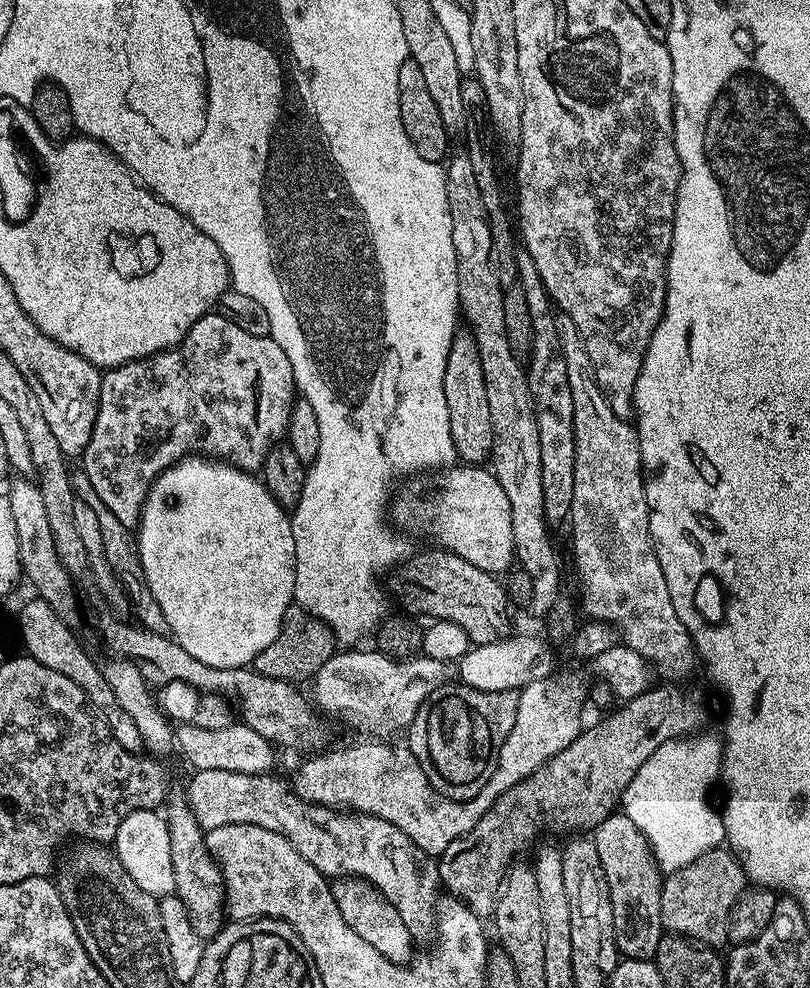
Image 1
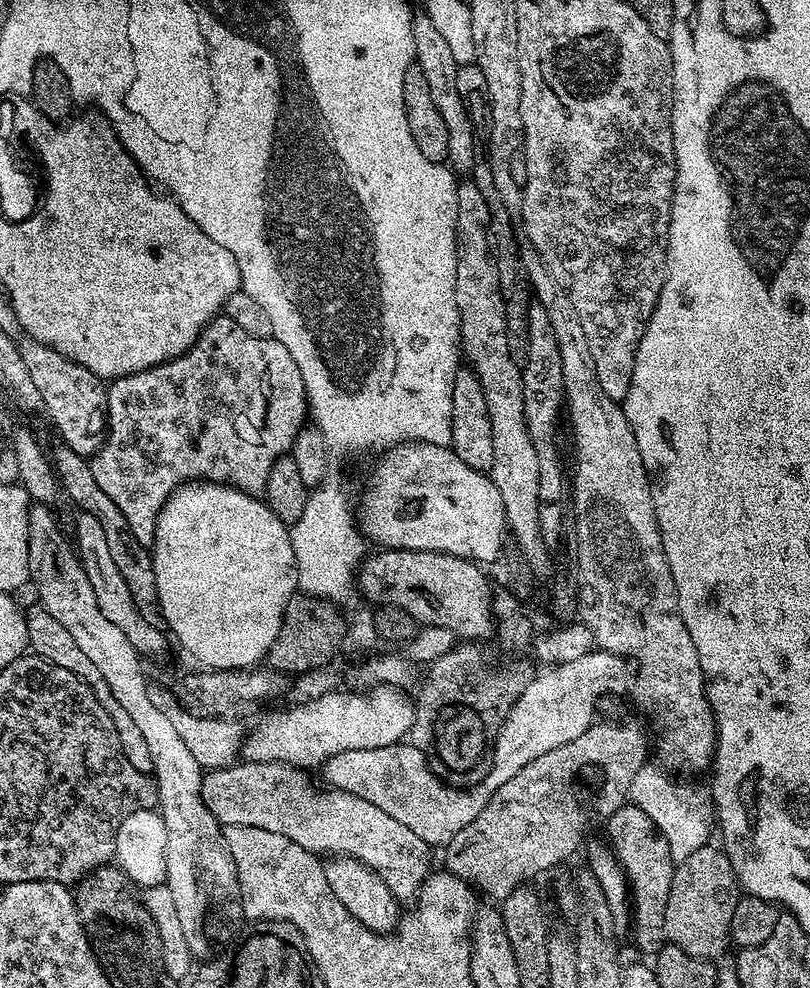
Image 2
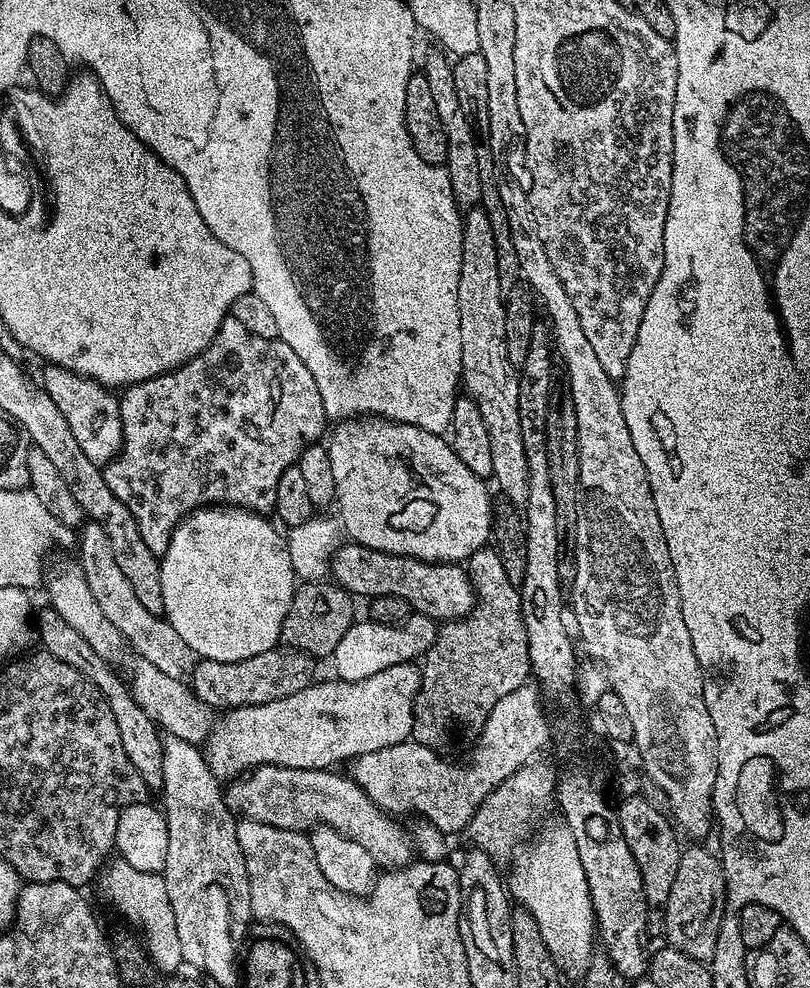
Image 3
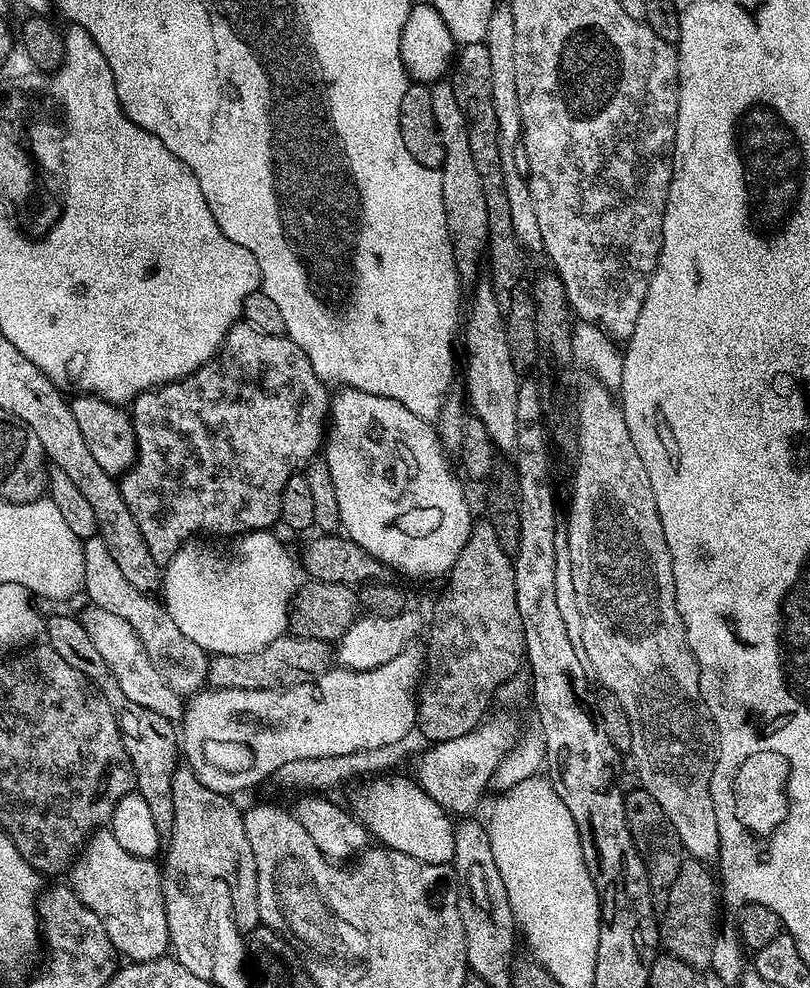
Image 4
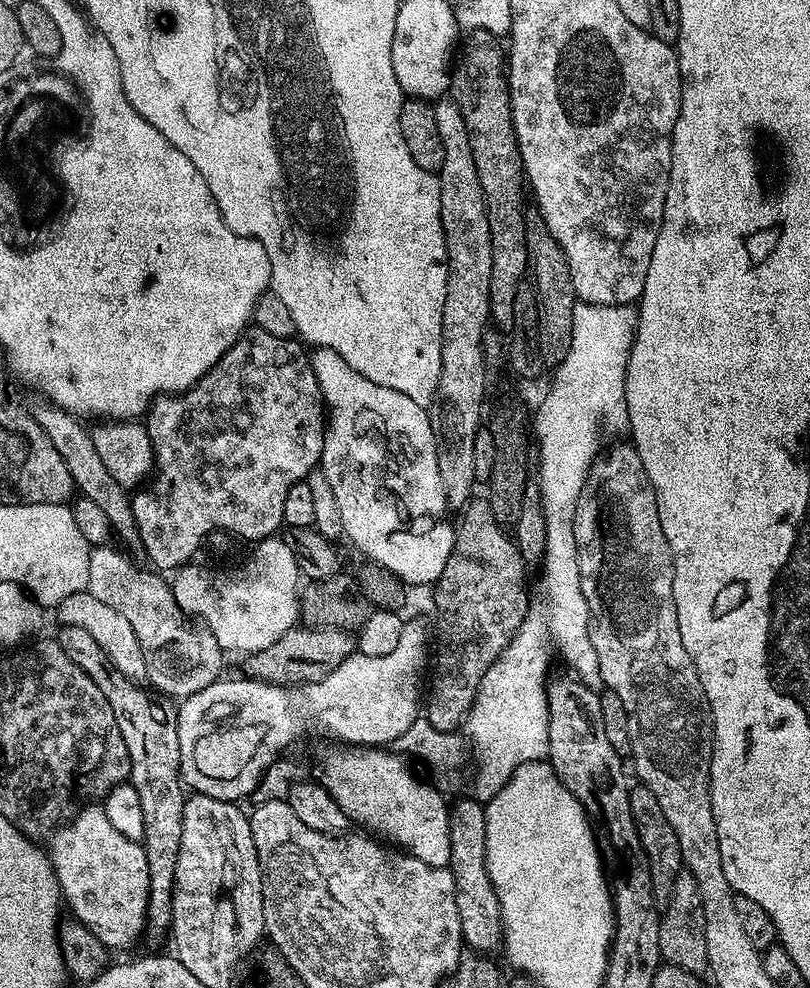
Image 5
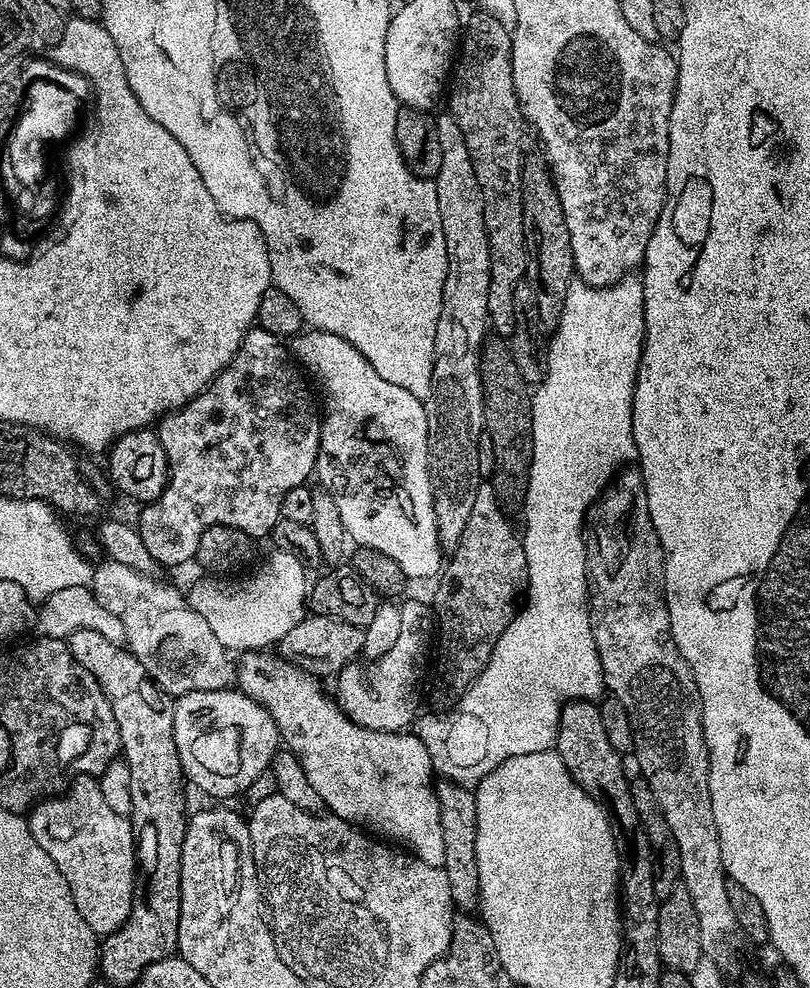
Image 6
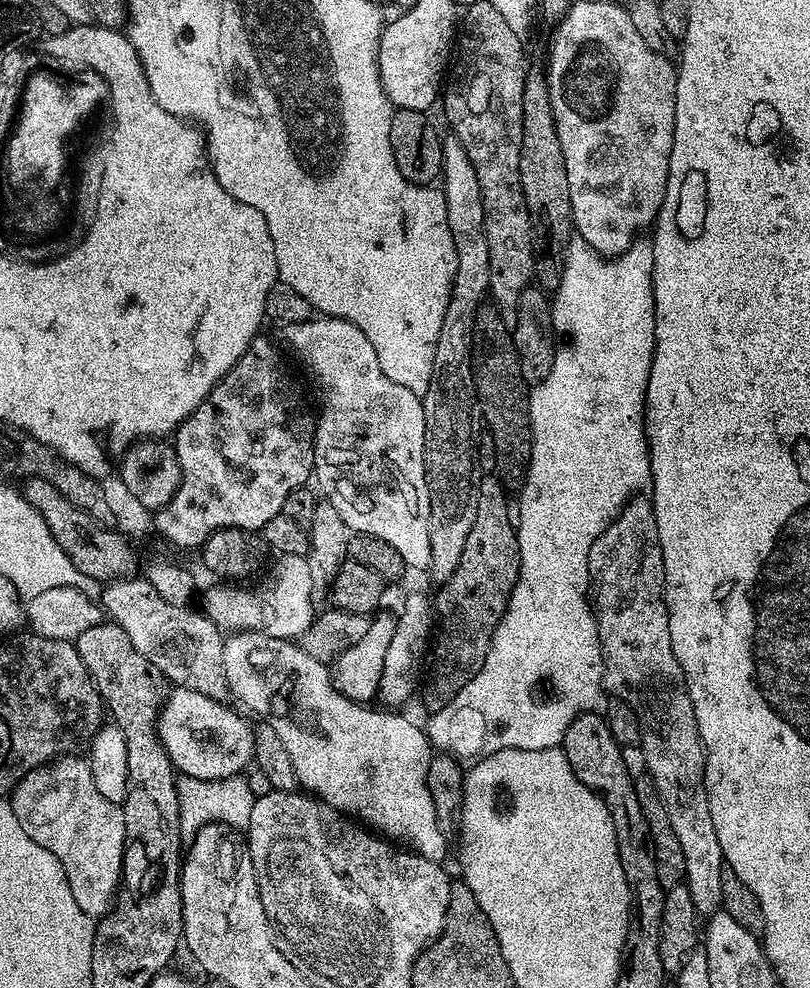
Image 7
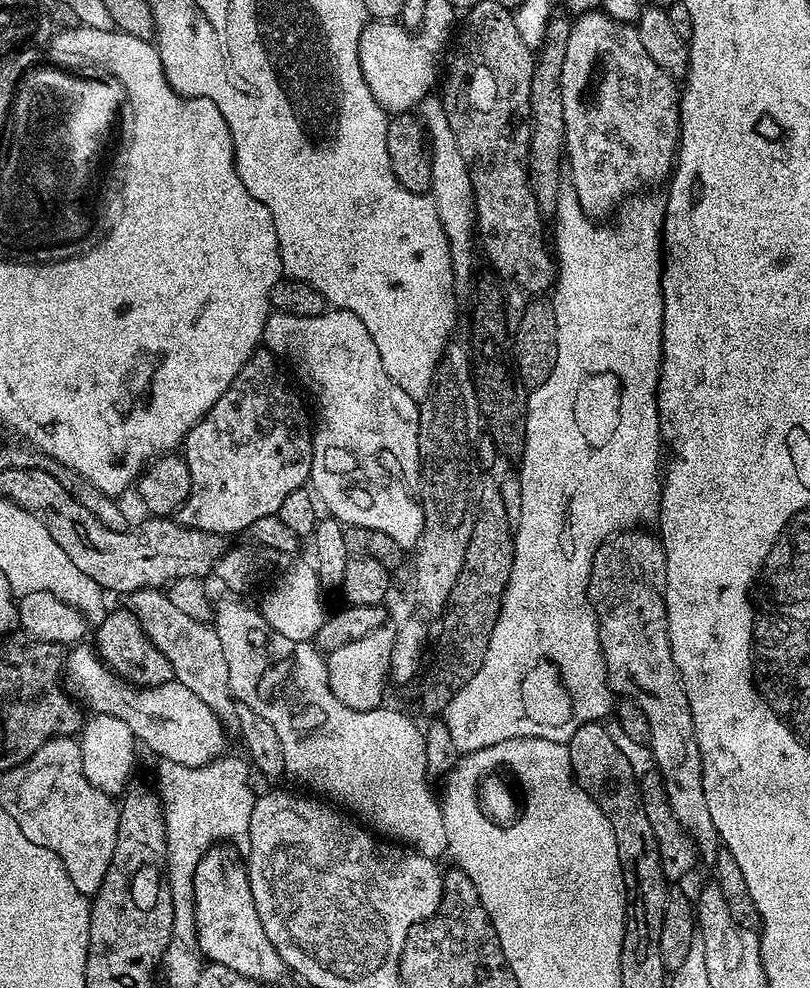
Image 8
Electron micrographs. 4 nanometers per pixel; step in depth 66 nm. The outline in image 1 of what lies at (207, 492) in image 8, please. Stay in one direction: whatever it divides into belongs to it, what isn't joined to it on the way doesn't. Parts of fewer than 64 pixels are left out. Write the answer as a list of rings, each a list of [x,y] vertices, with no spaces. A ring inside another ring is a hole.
[[[210,311],[190,326],[190,330],[176,347],[141,360],[119,364],[116,368],[107,369],[101,375],[98,414],[94,422],[94,430],[90,434],[90,442],[82,457],[82,463],[84,463],[82,470],[86,474],[86,478],[90,478],[90,486],[94,486],[94,494],[98,494],[98,498],[102,498],[102,506],[106,506],[106,510],[110,510],[110,514],[114,514],[114,518],[118,518],[118,522],[122,522],[122,526],[126,526],[130,530],[135,529],[140,523],[140,512],[144,509],[144,499],[147,498],[154,481],[170,465],[178,463],[186,456],[199,454],[232,464],[235,468],[241,468],[243,472],[259,473],[263,469],[268,451],[285,439],[292,405],[297,396],[298,389],[294,370],[290,366],[286,354],[282,354],[282,346],[278,346],[278,342],[274,342],[269,335],[250,334],[250,330],[242,330],[242,326],[230,322],[230,318],[226,318],[219,311]]]

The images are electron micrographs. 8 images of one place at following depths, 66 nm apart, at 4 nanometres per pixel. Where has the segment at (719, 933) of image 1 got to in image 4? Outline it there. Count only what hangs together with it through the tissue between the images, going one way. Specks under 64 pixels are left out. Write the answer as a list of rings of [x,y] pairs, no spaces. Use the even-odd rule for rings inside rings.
[[[686,858],[678,870],[678,878],[674,878],[674,886],[670,886],[668,904],[659,917],[663,951],[682,958],[682,962],[695,968],[711,969],[711,955],[718,931],[716,904],[718,906],[718,880],[713,869],[703,860]]]

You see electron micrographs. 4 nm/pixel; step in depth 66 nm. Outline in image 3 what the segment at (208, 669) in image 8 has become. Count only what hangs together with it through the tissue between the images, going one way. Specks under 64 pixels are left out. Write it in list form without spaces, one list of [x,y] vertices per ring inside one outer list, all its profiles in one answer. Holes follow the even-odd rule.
[[[91,522],[85,523],[79,529],[78,535],[80,535],[78,563],[86,574],[86,583],[90,585],[102,614],[106,614],[106,618],[110,618],[110,622],[118,626],[121,635],[130,648],[136,651],[135,655],[139,659],[154,662],[154,666],[158,666],[162,674],[170,674],[170,678],[184,680],[191,677],[198,661],[196,653],[190,650],[190,646],[186,646],[186,642],[182,642],[182,638],[178,638],[178,630],[170,626],[167,618],[150,614],[150,610],[146,610],[146,606],[138,602],[130,582],[126,582],[118,562],[114,562],[114,550],[110,550],[110,538],[106,538],[102,526]]]

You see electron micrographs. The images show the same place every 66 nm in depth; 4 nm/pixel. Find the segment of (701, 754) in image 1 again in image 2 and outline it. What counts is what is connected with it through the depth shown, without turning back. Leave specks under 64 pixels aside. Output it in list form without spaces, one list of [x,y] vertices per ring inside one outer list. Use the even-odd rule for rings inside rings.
[[[652,762],[645,763],[644,767],[638,770],[638,774],[634,774],[634,782],[630,782],[628,800],[634,806],[638,806],[638,810],[642,810],[642,814],[646,814],[646,818],[650,818],[650,822],[654,822],[654,826],[658,826],[658,830],[666,838],[666,846],[670,848],[673,861],[679,862],[690,858],[690,854],[694,854],[694,850],[698,850],[703,844],[709,843],[710,837],[708,835],[711,832],[713,835],[714,816],[710,811],[710,804],[705,793],[703,796],[694,785],[683,784],[682,781],[667,776],[662,769],[655,768]]]

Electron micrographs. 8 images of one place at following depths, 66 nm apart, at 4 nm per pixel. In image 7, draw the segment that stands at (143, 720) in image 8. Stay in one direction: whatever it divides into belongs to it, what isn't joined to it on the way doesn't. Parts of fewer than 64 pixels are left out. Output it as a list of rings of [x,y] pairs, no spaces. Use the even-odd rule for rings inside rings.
[[[173,687],[168,694],[168,703],[160,709],[160,716],[156,719],[156,733],[160,736],[162,746],[168,751],[168,757],[172,759],[172,766],[176,769],[181,777],[189,776],[190,778],[202,780],[222,780],[230,779],[232,777],[239,777],[244,771],[243,768],[253,763],[254,753],[256,750],[256,733],[253,725],[248,725],[238,713],[232,708],[227,708],[229,705],[222,700],[215,700],[206,694],[198,694],[198,690],[190,690],[189,688]]]

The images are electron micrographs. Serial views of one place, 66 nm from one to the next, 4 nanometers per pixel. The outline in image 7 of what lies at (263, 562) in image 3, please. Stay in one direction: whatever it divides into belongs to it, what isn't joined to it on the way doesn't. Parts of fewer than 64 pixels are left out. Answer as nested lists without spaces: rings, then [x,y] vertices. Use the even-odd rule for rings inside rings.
[[[281,555],[272,568],[272,573],[261,582],[257,588],[242,588],[246,586],[222,586],[226,588],[212,588],[204,596],[202,611],[209,620],[216,623],[216,627],[231,634],[241,630],[245,632],[261,632],[264,636],[275,636],[278,640],[292,640],[300,638],[312,624],[312,572],[313,565],[309,557]]]

